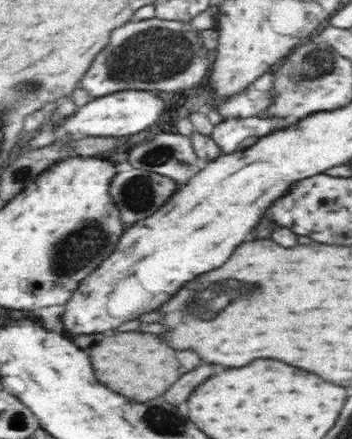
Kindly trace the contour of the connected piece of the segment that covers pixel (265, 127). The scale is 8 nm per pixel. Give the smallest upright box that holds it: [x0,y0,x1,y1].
[213,116,291,154]

